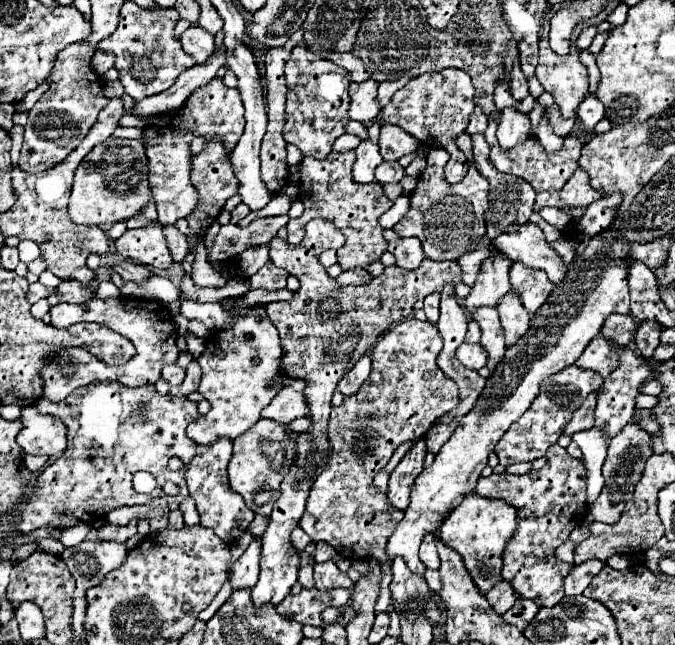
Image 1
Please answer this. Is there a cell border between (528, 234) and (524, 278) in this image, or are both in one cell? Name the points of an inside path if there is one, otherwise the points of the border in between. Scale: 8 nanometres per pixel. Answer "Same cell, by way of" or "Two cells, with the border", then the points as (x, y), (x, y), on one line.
Two cells, with the border (514, 262), (520, 262), (520, 264), (526, 265), (528, 268), (543, 270), (550, 277), (550, 280), (554, 284)

